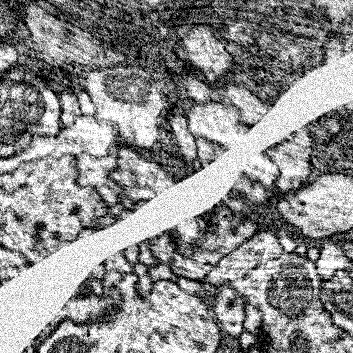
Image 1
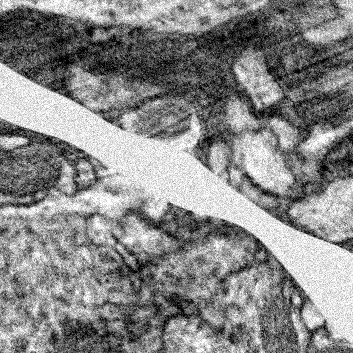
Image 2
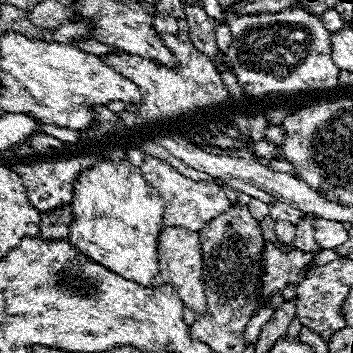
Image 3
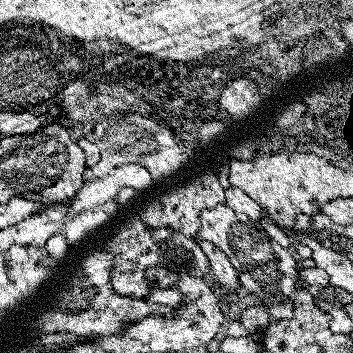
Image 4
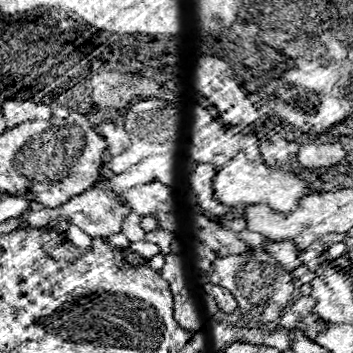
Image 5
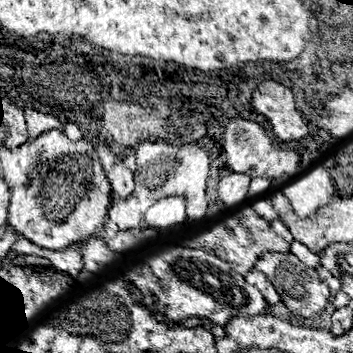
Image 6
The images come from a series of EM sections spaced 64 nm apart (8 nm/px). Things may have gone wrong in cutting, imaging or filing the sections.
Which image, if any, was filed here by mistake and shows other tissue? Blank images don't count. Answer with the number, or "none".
3

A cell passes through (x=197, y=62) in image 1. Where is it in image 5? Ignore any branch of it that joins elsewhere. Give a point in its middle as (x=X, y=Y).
(x=212, y=79)

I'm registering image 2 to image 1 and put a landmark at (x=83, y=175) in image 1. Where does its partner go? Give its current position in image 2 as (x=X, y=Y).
(x=97, y=235)

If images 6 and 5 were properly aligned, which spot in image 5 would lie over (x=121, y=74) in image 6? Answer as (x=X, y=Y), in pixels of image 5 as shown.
(x=115, y=52)

